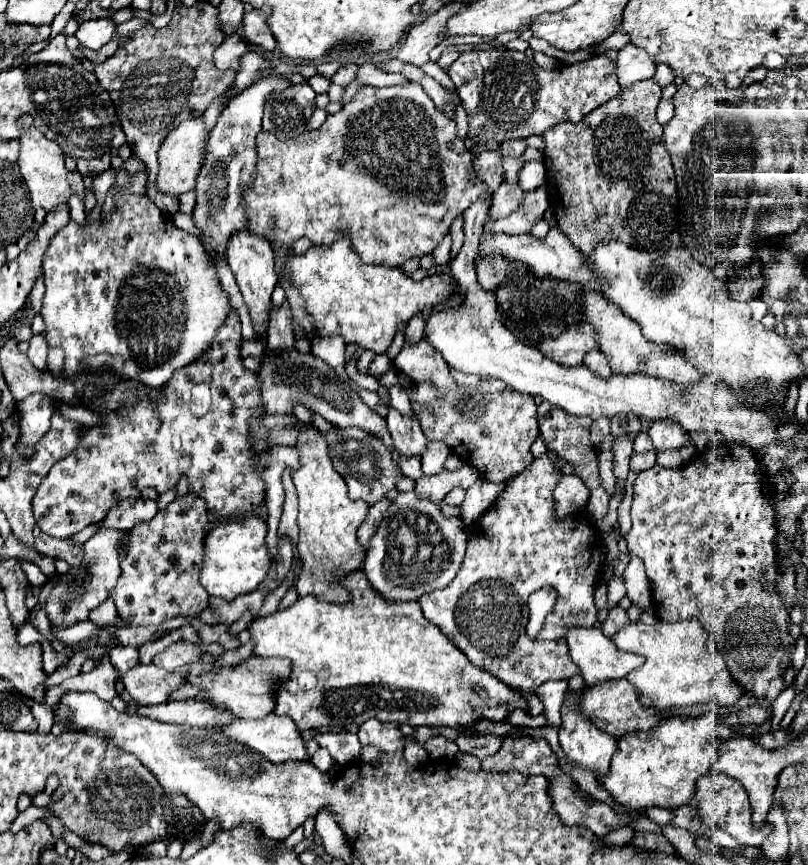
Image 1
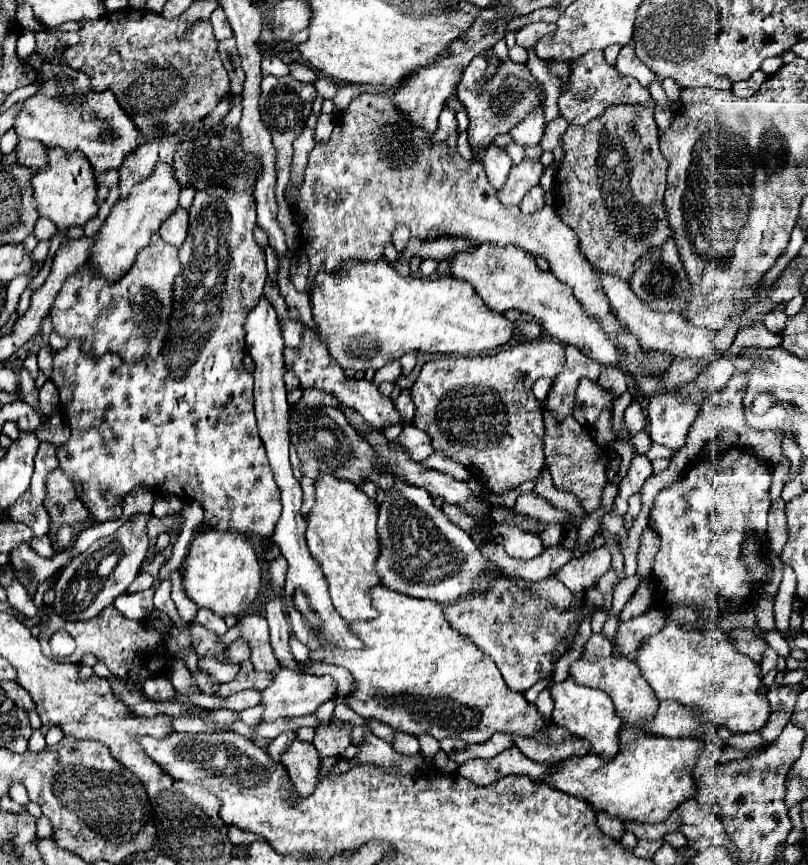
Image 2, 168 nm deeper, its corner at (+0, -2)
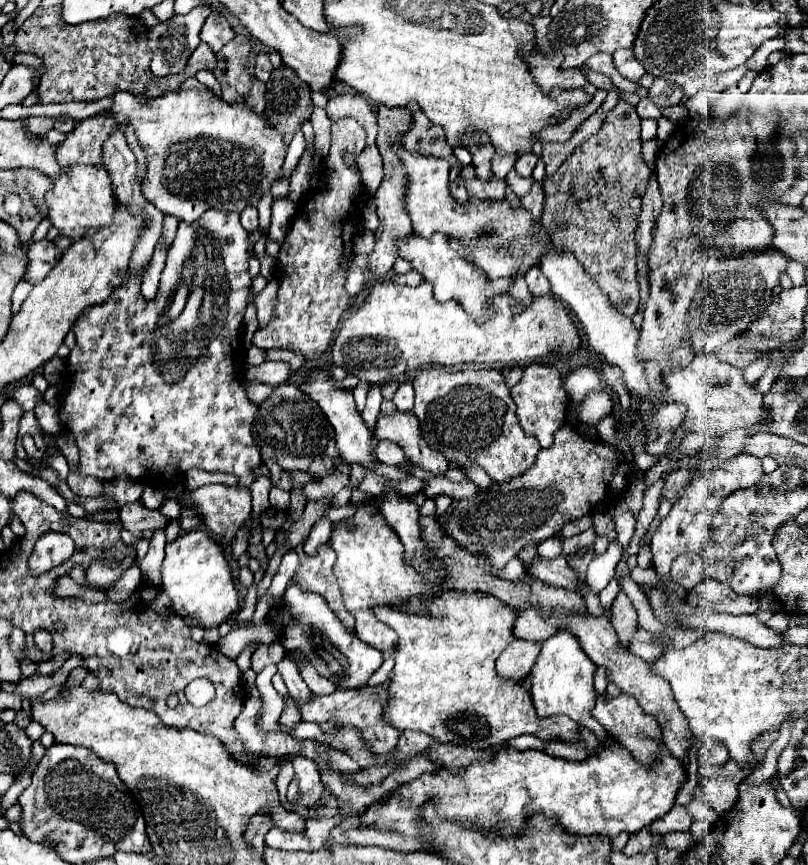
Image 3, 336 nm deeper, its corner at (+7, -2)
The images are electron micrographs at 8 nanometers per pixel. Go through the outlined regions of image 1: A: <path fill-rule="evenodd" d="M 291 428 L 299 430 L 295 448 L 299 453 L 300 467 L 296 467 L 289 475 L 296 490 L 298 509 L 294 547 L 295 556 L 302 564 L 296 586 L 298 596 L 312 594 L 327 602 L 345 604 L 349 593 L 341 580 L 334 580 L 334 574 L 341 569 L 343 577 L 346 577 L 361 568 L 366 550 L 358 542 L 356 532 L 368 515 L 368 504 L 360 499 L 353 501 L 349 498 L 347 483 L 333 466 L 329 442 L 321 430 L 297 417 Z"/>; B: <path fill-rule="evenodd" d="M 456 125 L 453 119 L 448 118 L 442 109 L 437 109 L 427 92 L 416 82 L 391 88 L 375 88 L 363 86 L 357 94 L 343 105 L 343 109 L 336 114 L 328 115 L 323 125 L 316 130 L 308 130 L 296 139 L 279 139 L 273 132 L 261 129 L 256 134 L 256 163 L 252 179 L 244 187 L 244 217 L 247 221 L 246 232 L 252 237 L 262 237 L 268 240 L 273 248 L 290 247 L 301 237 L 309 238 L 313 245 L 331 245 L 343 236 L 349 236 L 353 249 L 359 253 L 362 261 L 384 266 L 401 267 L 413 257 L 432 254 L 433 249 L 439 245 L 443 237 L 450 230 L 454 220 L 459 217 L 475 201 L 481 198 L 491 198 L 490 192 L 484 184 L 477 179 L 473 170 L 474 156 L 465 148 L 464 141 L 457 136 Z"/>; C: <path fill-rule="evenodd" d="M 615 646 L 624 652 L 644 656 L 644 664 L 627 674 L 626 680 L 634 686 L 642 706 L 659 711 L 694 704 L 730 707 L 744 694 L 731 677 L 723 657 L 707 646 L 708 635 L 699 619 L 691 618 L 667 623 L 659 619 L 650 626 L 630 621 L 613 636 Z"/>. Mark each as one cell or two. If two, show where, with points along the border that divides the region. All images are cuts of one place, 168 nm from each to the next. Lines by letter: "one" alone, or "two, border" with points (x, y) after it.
A: one
B: one
C: one

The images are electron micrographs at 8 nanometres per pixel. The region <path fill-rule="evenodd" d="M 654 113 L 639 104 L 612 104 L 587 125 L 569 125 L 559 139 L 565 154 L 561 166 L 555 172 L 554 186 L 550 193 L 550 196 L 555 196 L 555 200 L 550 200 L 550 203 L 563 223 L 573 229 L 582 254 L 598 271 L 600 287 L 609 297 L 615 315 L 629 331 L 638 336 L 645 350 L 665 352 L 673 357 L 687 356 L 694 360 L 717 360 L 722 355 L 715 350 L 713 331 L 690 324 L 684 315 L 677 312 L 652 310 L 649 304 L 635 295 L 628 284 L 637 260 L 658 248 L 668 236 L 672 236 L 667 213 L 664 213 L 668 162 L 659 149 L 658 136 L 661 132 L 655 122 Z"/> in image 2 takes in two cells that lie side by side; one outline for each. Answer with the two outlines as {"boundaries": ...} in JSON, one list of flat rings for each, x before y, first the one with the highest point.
{"boundaries":[[[612,104,612,106,605,109,605,112,601,116,590,120,587,125,569,125,567,131,559,139,559,143,562,145,565,154,561,166,555,172,554,186,552,186,550,193,550,196,555,196,555,200,550,200,552,207,554,207,556,214,558,214,563,223,570,226,575,232,575,235,577,235,580,250,587,257,588,263,592,264,596,271,611,274,616,279,628,283,631,280,632,274,634,274,637,260,642,258,642,256,646,256,655,248,658,248,659,245,663,244,664,240,667,240,668,236,672,236,672,231,668,227,667,213,664,213,668,162,663,158,661,149,659,149,660,141,658,140,658,136,661,132,655,122,654,113,654,111,639,104]],[[598,271,600,287,609,297,615,315,629,331,634,332,644,349,665,352,673,357,689,357,694,360,711,358,717,360,722,357,715,350,714,332,710,332,694,324,690,324,684,315,677,312,662,312,652,310,649,304,639,299,628,282,618,280,611,274]]]}

